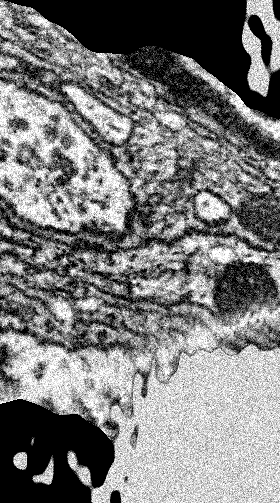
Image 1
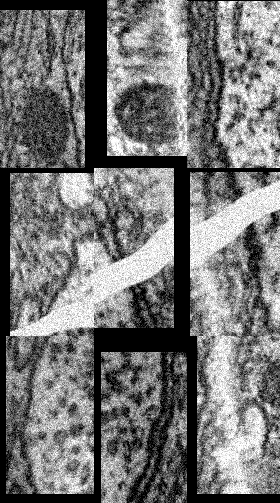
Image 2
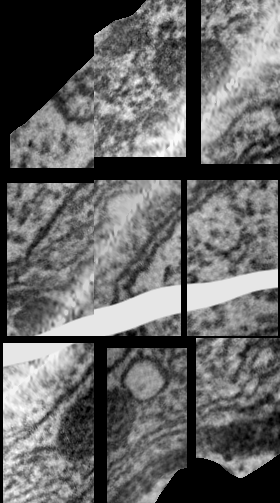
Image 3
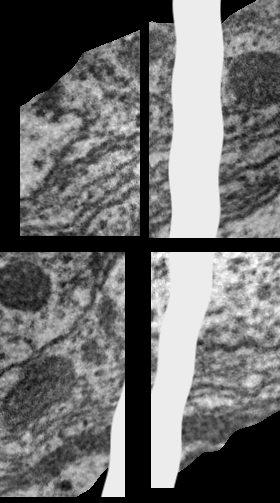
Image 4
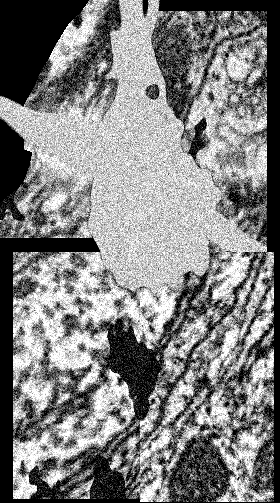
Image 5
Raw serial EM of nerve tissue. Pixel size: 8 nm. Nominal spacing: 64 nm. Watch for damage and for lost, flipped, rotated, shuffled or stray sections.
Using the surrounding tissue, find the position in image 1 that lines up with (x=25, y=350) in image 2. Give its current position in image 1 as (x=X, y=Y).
(x=82, y=102)

